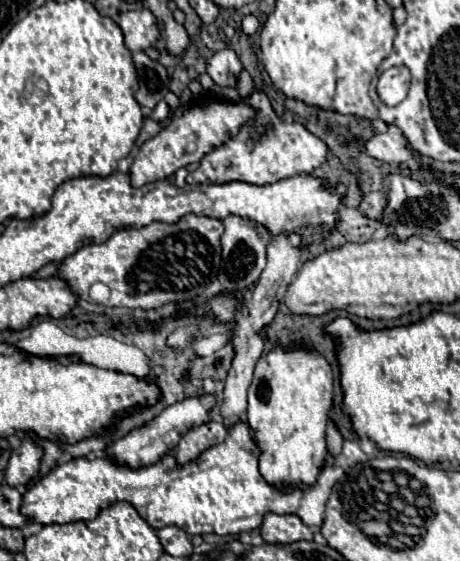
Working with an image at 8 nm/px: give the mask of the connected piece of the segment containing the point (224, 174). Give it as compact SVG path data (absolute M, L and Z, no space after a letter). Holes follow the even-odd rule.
M252 93L248 101L258 111L258 115L242 127L236 139L230 139L222 147L216 147L214 151L204 155L204 159L200 161L200 167L194 173L188 173L186 183L194 185L194 183L246 181L246 183L256 183L256 185L268 185L292 175L312 173L328 159L330 155L328 145L320 137L312 135L300 123L280 121L266 93ZM252 133L258 133L258 137L252 137Z

